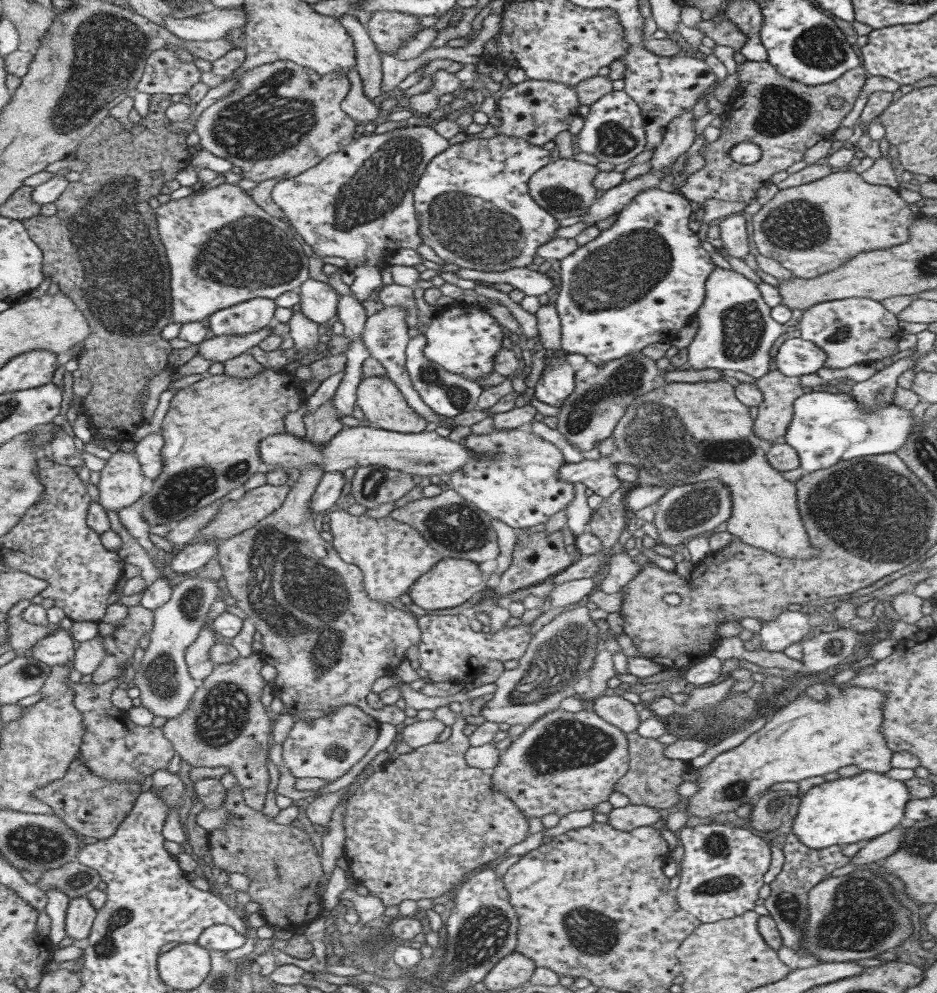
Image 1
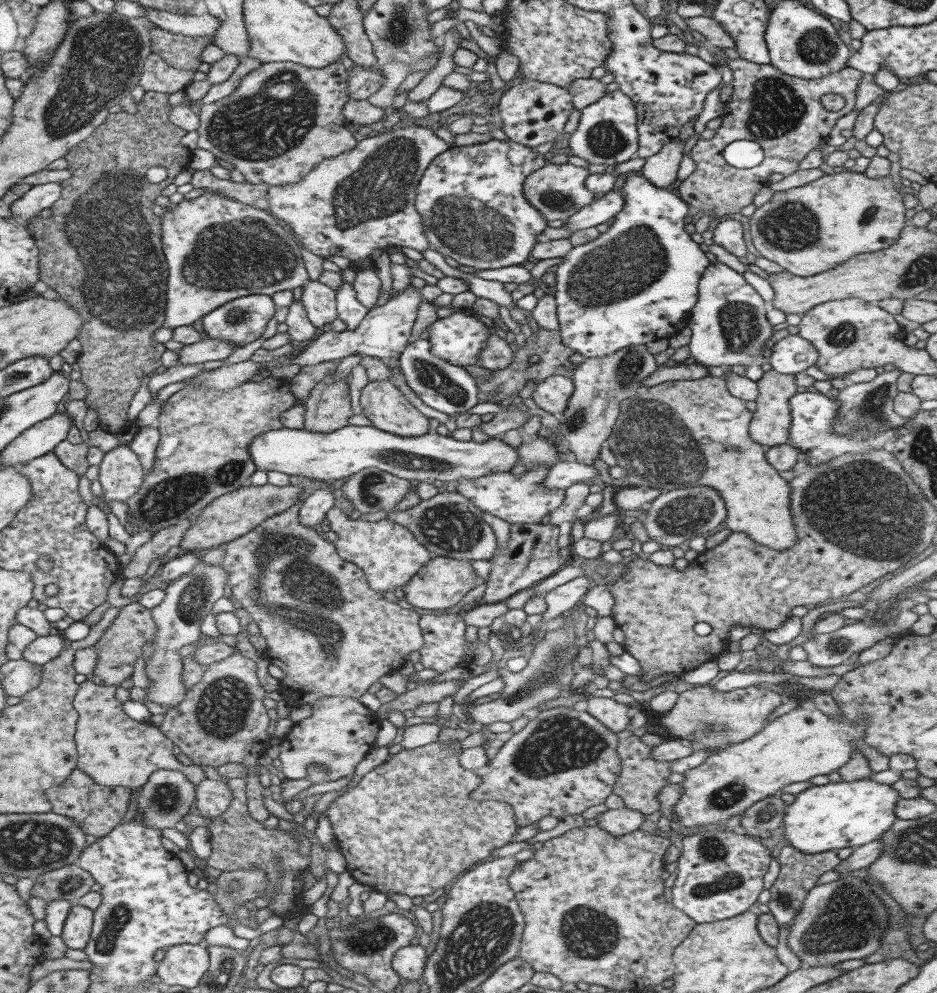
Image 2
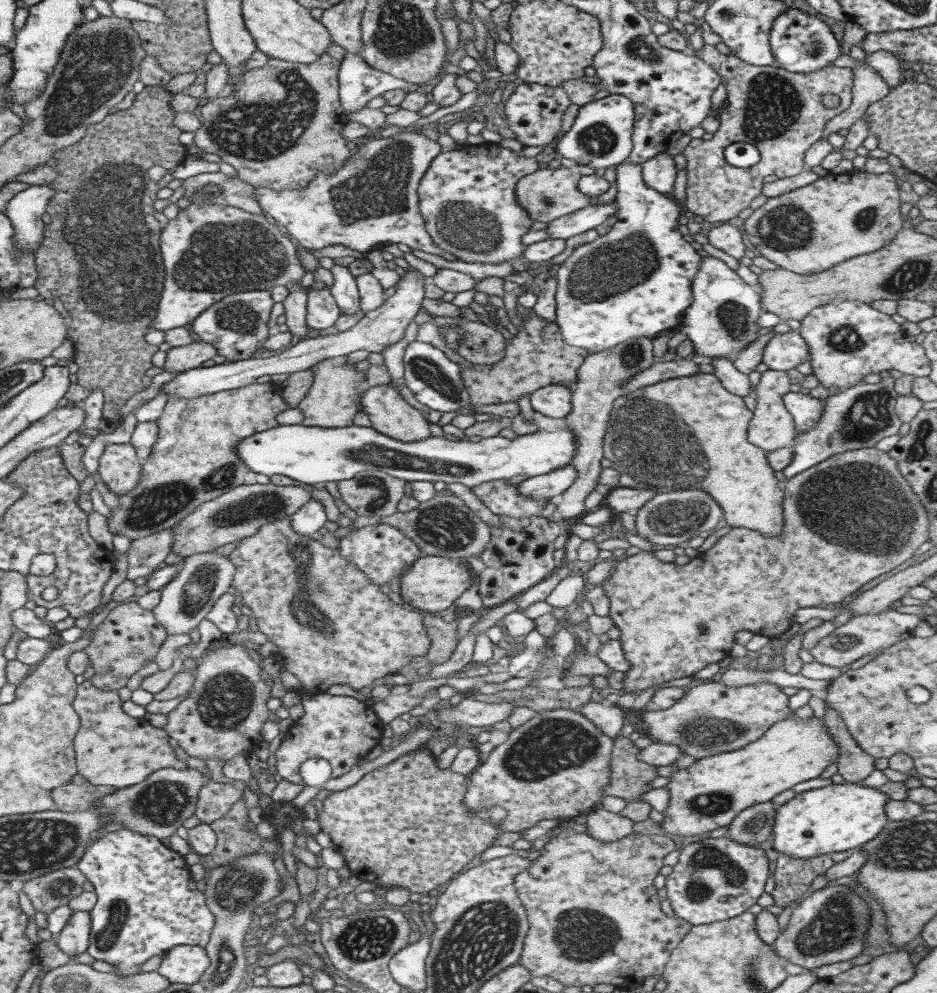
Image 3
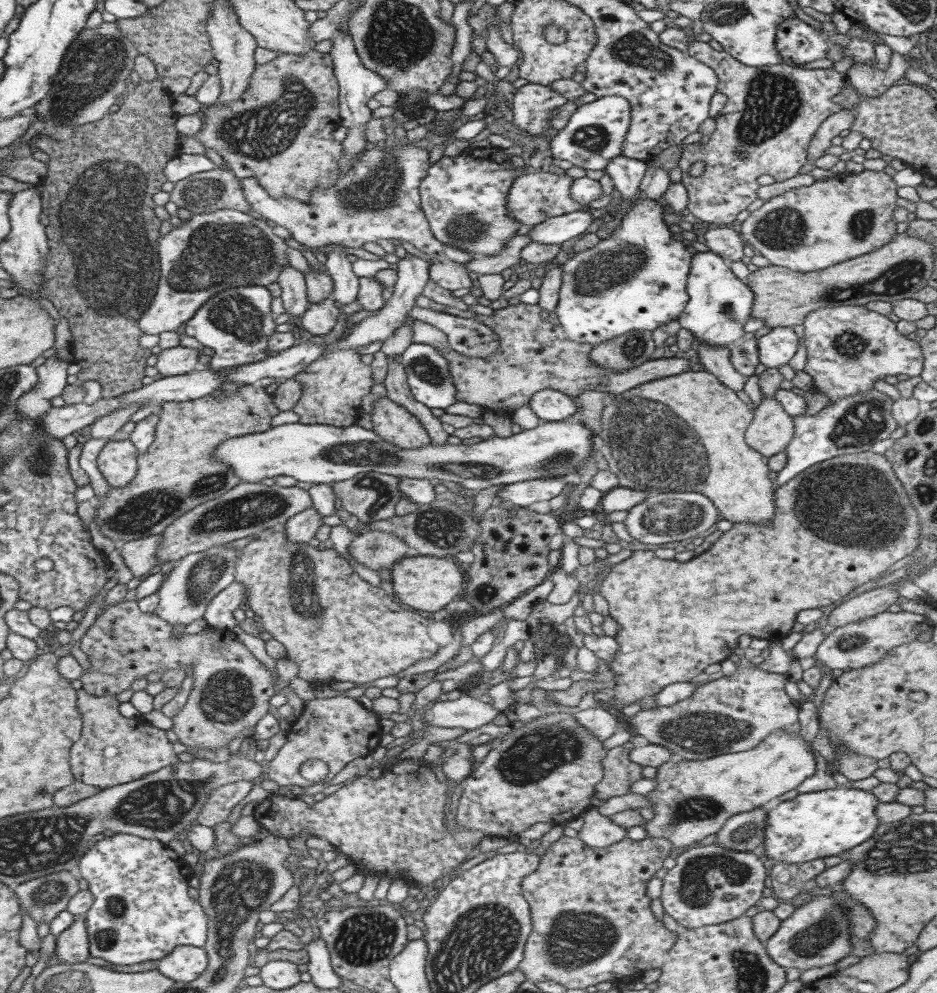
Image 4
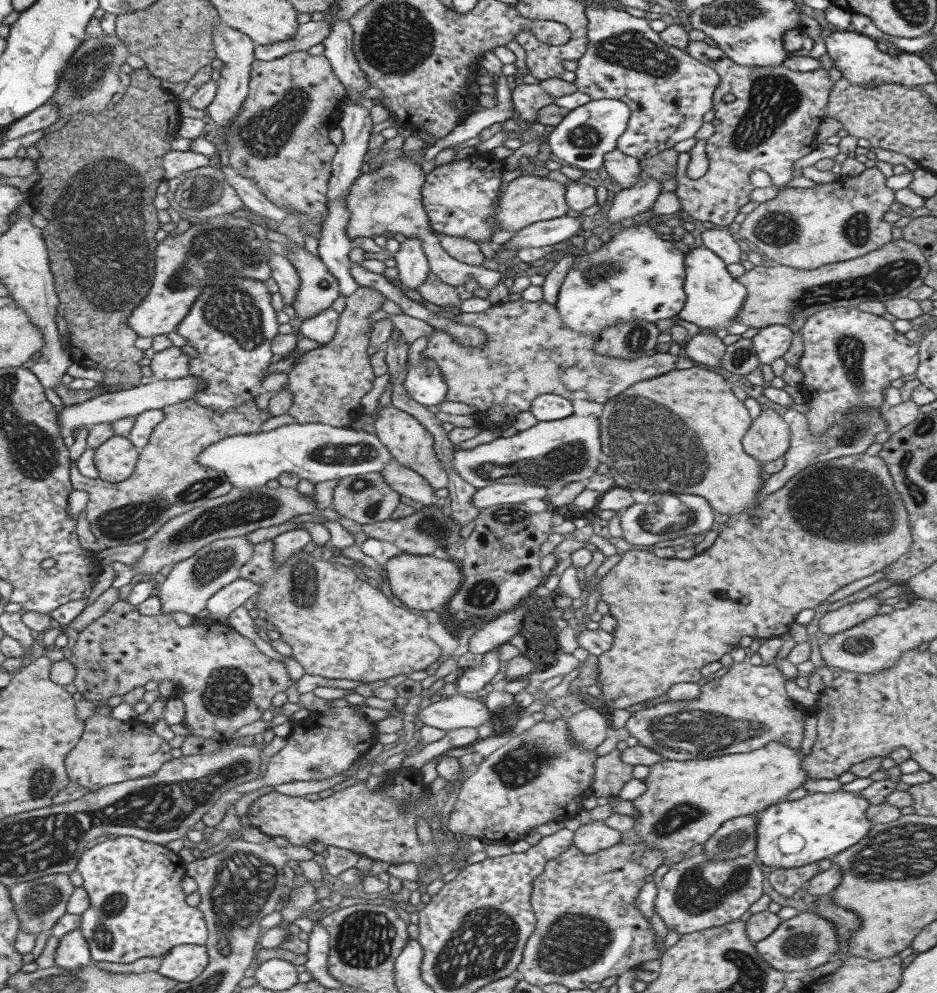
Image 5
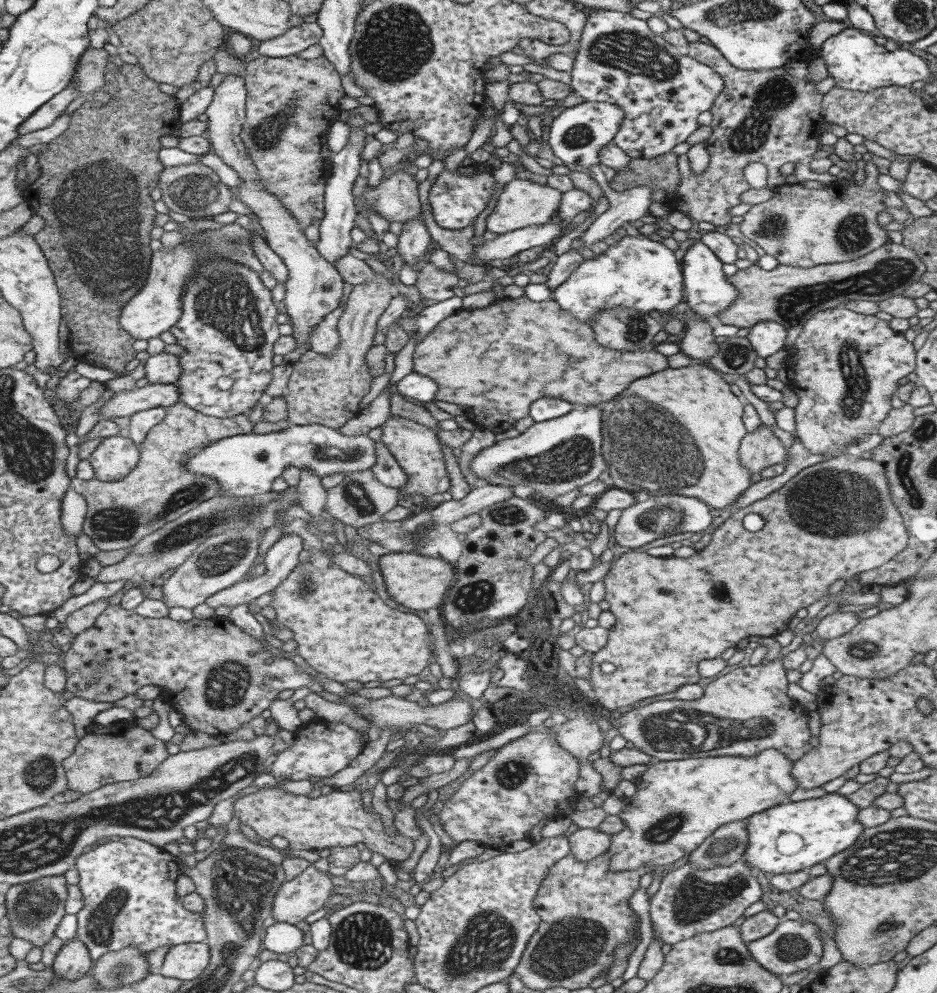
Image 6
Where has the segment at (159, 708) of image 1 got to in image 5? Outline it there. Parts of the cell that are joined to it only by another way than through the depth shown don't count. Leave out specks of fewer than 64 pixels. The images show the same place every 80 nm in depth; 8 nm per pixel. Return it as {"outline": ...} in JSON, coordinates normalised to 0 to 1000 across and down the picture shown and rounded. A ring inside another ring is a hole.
{"outline":[[[261,539],[235,542],[217,550],[199,564],[182,570],[182,575],[176,580],[170,593],[165,595],[171,604],[172,618],[197,616],[208,620],[219,612],[220,604],[226,598],[254,582],[255,572],[266,565],[268,550]]]}

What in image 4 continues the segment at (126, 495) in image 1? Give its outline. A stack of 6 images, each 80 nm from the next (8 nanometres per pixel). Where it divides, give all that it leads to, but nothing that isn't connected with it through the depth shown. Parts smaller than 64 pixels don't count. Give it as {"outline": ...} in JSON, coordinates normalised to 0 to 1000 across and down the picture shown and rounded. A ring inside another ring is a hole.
{"outline":[[[140,443],[116,445],[106,459],[106,472],[121,491],[138,489],[148,477],[148,453]]]}

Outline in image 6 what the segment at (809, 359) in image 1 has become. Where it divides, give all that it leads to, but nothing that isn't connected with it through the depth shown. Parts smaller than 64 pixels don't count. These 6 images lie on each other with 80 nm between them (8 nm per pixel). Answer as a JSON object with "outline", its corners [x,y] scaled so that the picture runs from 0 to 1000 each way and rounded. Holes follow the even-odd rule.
{"outline":[[[813,322],[803,326],[796,341],[800,344],[807,359],[813,362],[823,359],[837,349],[838,331],[829,324]]]}

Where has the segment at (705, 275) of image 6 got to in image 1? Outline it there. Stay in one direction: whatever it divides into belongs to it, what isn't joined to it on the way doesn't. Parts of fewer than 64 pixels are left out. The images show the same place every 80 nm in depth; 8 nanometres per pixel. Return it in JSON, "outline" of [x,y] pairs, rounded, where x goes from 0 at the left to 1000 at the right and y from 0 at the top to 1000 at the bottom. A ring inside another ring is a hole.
{"outline":[[[761,269],[751,284],[750,304],[740,318],[744,321],[744,332],[739,343],[732,349],[733,364],[731,371],[750,373],[753,371],[766,374],[795,376],[801,381],[810,382],[820,373],[821,352],[827,340],[837,334],[837,328],[821,319],[821,308],[812,301],[807,286],[795,278],[780,272]]]}

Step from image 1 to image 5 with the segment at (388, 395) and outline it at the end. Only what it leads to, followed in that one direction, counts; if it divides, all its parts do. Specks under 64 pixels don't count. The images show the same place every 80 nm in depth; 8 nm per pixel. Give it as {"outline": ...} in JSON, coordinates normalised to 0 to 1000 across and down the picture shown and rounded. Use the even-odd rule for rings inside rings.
{"outline":[[[419,409],[409,410],[407,414],[401,416],[398,431],[400,432],[401,441],[415,454],[415,458],[419,458],[423,466],[434,470],[454,482],[454,486],[462,494],[476,491],[478,480],[473,471],[469,471],[470,469],[464,463],[462,441],[443,421]]]}

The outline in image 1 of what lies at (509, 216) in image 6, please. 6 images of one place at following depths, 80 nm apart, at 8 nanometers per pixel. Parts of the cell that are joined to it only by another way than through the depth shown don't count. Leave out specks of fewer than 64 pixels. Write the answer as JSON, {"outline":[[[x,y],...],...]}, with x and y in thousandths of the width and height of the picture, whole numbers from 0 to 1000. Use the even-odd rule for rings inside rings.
{"outline":[[[594,160],[578,167],[565,178],[562,191],[573,207],[582,211],[592,222],[620,218],[629,211],[629,207],[638,194],[632,186],[632,179],[638,174],[633,166],[620,164],[612,160]]]}

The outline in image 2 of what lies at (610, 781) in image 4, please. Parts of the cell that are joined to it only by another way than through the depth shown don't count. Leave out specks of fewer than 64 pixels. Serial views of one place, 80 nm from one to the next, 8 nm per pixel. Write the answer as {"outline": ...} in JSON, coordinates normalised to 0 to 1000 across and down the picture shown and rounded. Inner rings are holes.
{"outline":[[[670,733],[657,738],[657,742],[657,758],[662,765],[662,776],[655,788],[653,800],[664,804],[667,814],[698,823],[704,813],[700,800],[704,797],[704,794],[713,791],[711,783],[716,779],[714,777],[715,767],[701,767],[694,763],[694,755],[697,751],[684,747],[682,741]]]}

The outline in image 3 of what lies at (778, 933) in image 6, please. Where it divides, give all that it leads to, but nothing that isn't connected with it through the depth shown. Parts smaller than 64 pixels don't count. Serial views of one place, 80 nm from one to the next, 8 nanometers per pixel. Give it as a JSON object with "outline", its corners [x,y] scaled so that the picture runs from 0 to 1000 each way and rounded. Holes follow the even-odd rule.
{"outline":[[[887,892],[870,896],[857,904],[844,918],[840,933],[823,951],[834,969],[844,970],[867,977],[878,972],[907,968],[922,956],[921,942],[924,942],[928,927],[923,908],[904,892]]]}

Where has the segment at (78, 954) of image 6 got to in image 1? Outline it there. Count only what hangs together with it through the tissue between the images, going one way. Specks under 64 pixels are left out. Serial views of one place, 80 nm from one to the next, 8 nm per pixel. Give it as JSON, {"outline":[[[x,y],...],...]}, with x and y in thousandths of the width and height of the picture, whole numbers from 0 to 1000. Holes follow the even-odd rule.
{"outline":[[[94,902],[76,906],[70,925],[73,944],[82,947],[85,953],[90,952],[91,947],[98,941],[98,934],[104,922],[105,916],[99,913]]]}

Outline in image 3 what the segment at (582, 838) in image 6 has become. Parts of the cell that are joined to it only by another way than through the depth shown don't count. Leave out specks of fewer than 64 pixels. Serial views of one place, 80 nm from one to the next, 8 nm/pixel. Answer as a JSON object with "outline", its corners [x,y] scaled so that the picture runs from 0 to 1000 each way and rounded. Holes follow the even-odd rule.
{"outline":[[[632,814],[623,821],[624,839],[635,846],[654,848],[674,840],[676,828],[658,818]]]}

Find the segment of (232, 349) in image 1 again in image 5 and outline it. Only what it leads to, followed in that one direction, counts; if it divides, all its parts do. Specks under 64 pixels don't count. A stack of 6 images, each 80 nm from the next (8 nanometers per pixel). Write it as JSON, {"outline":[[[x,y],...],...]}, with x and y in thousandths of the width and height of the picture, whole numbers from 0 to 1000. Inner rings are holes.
{"outline":[[[182,348],[163,356],[159,365],[162,383],[187,383],[201,375],[203,361],[193,351]]]}

